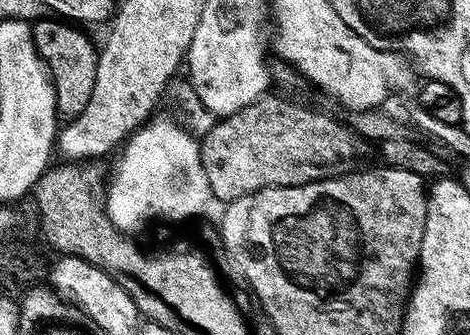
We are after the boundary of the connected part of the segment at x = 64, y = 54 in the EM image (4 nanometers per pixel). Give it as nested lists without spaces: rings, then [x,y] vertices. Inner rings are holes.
[[[44,18],[33,25],[33,43],[48,67],[53,86],[56,89],[56,110],[58,119],[63,122],[75,120],[87,106],[93,86],[98,57],[97,46],[76,25],[63,20]]]

